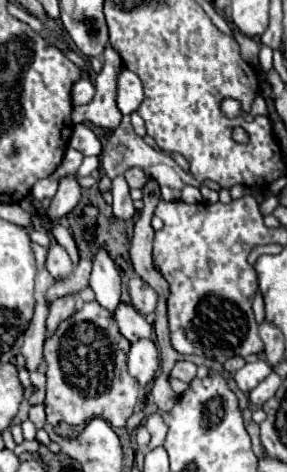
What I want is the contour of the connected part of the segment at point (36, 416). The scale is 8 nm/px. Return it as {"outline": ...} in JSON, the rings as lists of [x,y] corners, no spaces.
{"outline":[[[38,403],[38,405],[32,405],[30,407],[30,415],[28,419],[36,425],[36,429],[42,429],[44,423],[46,423],[46,411],[44,411],[44,403]]]}

